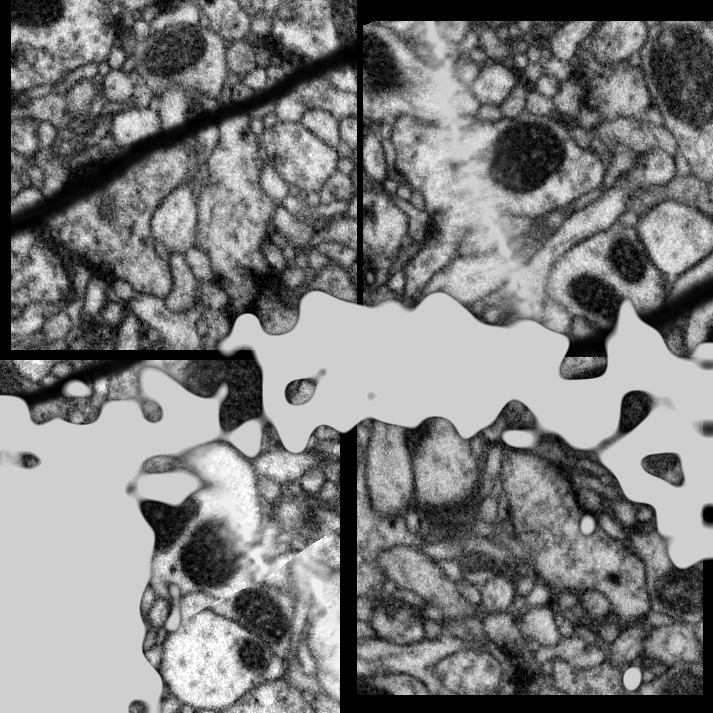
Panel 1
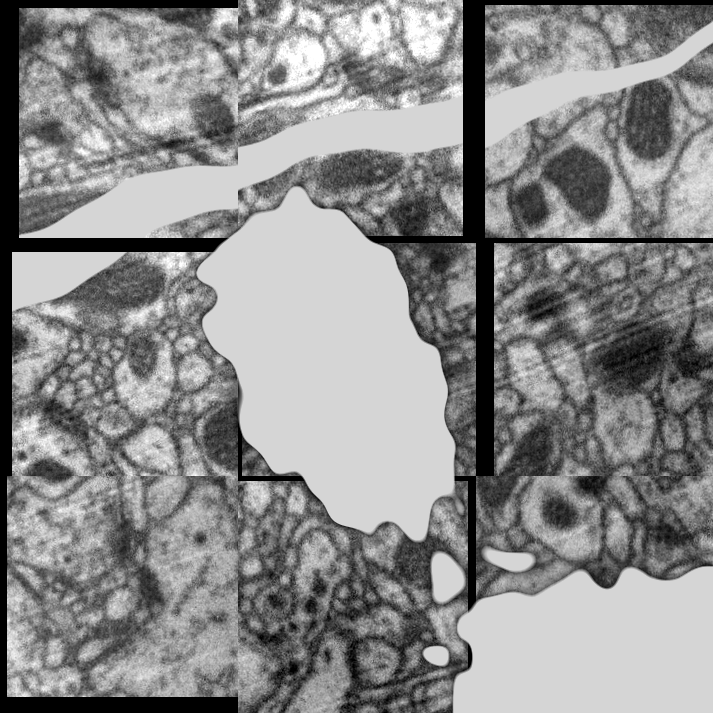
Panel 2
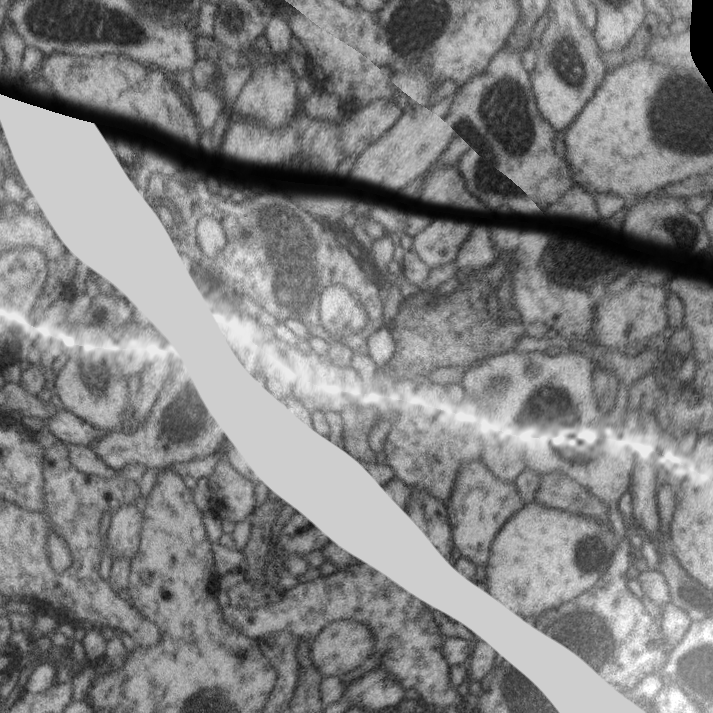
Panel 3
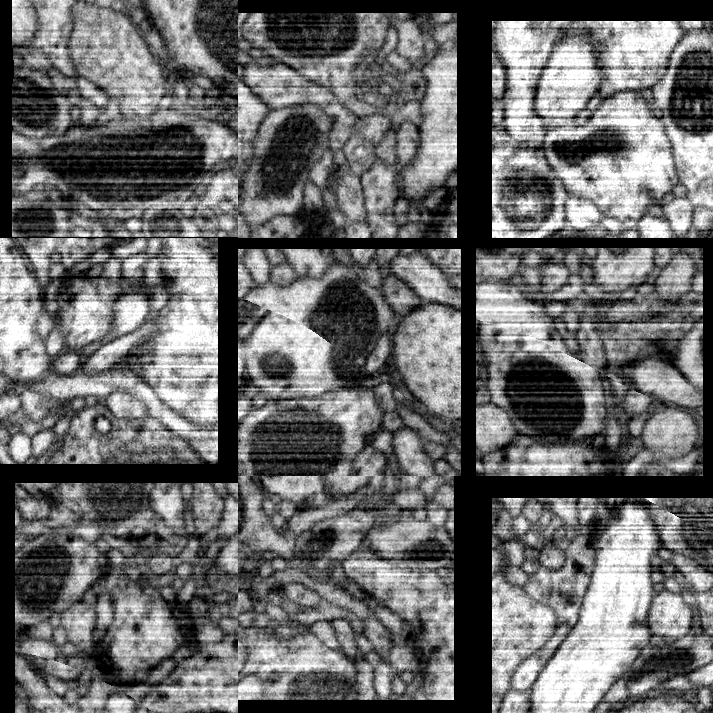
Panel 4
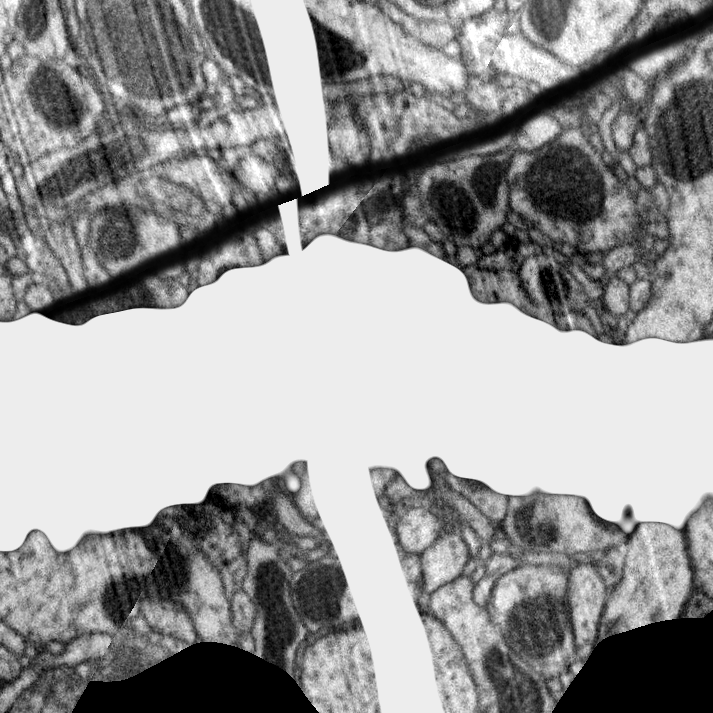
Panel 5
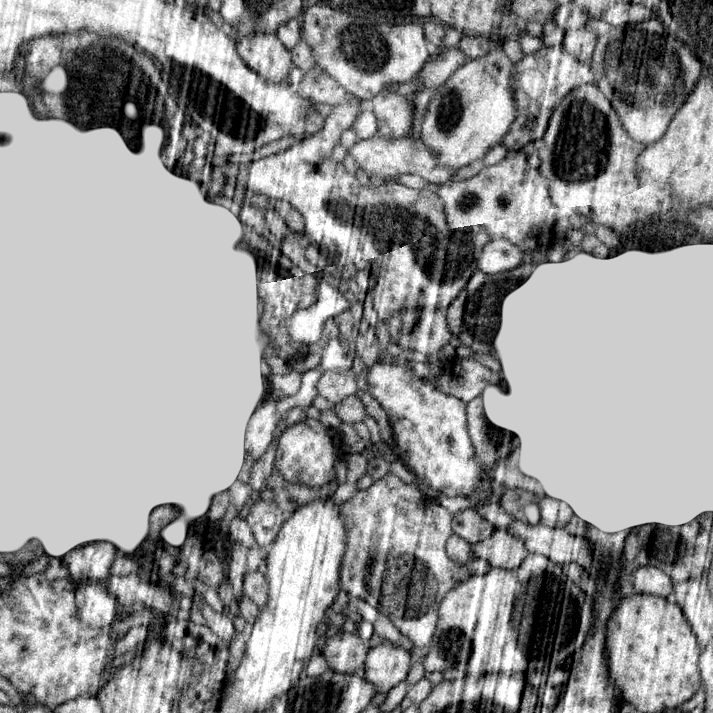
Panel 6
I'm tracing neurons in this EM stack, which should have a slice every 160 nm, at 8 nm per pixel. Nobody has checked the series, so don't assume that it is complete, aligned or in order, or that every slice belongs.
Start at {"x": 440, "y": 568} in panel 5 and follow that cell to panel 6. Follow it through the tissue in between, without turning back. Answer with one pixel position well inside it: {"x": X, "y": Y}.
{"x": 388, "y": 664}

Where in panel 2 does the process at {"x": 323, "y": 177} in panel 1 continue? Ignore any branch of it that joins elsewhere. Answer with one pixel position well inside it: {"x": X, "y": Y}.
{"x": 255, "y": 491}

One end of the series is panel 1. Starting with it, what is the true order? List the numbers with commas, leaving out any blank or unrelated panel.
1, 3, 2, 4, 6, 5

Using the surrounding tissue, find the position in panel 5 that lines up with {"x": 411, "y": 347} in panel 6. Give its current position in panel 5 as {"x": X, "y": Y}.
{"x": 460, "y": 214}

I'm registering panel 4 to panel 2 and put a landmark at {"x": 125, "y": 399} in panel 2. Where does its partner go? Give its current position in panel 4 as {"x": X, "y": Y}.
{"x": 596, "y": 298}

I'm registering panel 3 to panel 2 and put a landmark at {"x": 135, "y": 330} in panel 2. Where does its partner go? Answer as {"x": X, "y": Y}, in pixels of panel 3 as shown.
{"x": 51, "y": 311}

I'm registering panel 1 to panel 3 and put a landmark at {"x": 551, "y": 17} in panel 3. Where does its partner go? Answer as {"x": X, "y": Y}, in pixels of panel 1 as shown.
{"x": 673, "y": 162}

